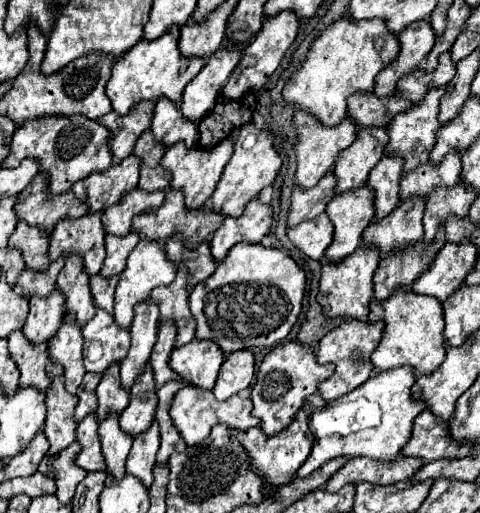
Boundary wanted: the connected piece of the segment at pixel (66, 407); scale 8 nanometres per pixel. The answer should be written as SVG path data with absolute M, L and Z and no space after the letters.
M56 378L46 390L46 408L48 418L44 424L44 434L50 442L48 454L56 454L68 448L76 440L76 422L74 408L78 400L64 388L64 378Z

